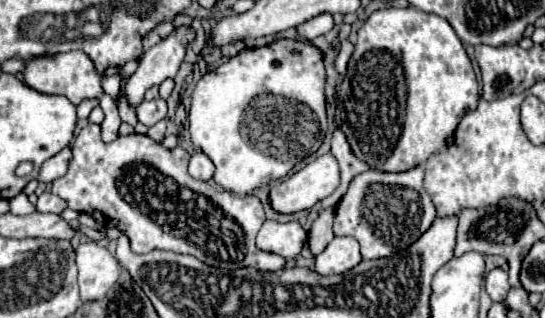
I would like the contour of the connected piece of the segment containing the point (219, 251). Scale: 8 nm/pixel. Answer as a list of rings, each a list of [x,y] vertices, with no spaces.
[[[88,123],[74,139],[72,155],[74,157],[70,161],[68,173],[52,183],[52,193],[62,197],[70,209],[88,213],[106,229],[108,227],[120,229],[130,239],[130,247],[134,253],[142,255],[154,249],[162,249],[162,251],[192,255],[210,267],[220,267],[230,271],[236,271],[240,267],[254,267],[258,271],[278,271],[286,265],[286,261],[280,255],[260,251],[254,243],[262,223],[266,221],[262,203],[254,195],[238,197],[234,193],[220,191],[206,181],[196,181],[194,177],[190,177],[186,169],[190,155],[180,145],[174,149],[166,149],[148,135],[136,135],[136,133],[128,137],[118,137],[114,143],[104,143],[100,139],[100,125]]]

